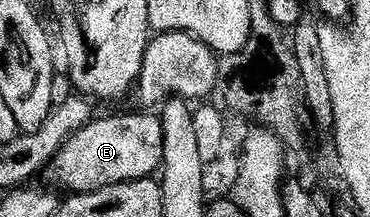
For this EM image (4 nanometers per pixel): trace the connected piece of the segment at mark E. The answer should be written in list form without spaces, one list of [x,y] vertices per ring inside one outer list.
[[[142,112],[146,114],[122,114],[119,118],[95,117],[80,132],[76,132],[58,150],[52,163],[54,178],[70,190],[71,195],[96,192],[100,188],[115,186],[121,182],[135,182],[141,178],[149,178],[159,173],[164,156],[164,132],[162,119],[157,113]]]

